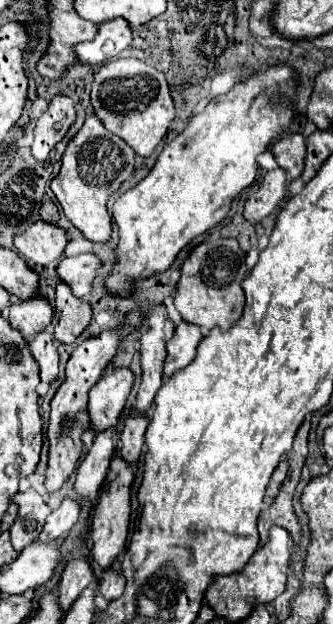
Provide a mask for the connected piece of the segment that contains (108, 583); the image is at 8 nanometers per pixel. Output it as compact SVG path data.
M115 560L109 568L103 570L99 580L99 592L105 596L105 600L115 600L123 594L123 588L125 588L125 578L121 574L119 560Z

